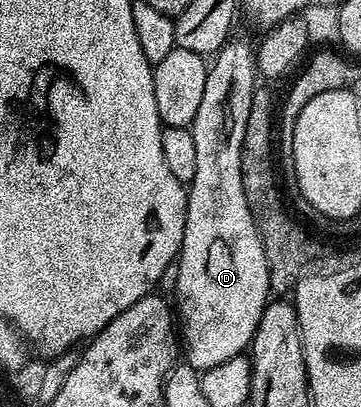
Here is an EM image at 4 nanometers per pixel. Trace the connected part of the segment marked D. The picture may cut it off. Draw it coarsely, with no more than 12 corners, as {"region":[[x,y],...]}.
{"region":[[253,43],[211,59],[177,261],[183,361],[241,357],[270,301],[242,188]]}

